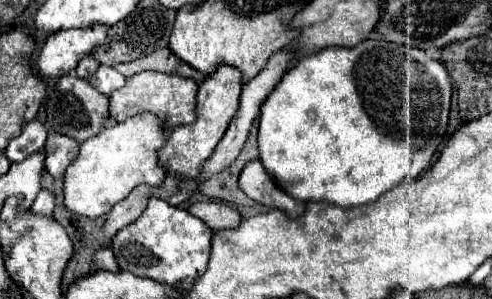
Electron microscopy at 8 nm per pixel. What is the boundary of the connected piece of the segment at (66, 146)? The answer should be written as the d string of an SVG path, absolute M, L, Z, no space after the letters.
M48 133L48 139L46 139L46 145L44 145L44 151L46 151L46 171L52 175L52 177L62 177L66 167L76 159L78 155L78 143L62 133Z

